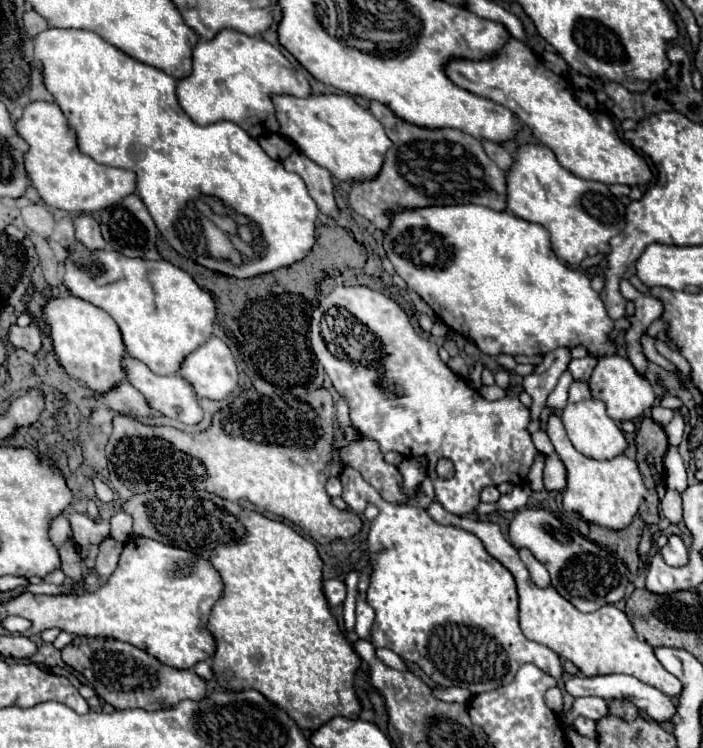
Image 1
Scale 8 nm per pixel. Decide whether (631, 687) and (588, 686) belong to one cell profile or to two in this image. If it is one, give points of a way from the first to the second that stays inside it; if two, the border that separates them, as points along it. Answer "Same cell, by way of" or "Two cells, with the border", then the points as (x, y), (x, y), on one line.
Same cell, by way of (610, 686)

